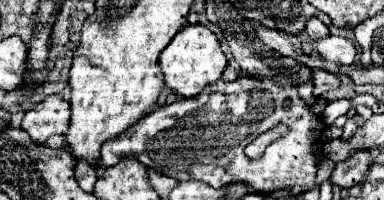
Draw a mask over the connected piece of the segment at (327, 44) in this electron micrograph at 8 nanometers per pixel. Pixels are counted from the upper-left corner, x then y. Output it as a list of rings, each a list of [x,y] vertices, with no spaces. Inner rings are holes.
[[[303,36],[303,50],[305,50],[305,54],[319,52],[319,56],[323,56],[331,62],[337,62],[337,64],[353,64],[355,56],[357,56],[355,44],[341,36],[329,36],[319,42],[311,42],[307,36]]]

